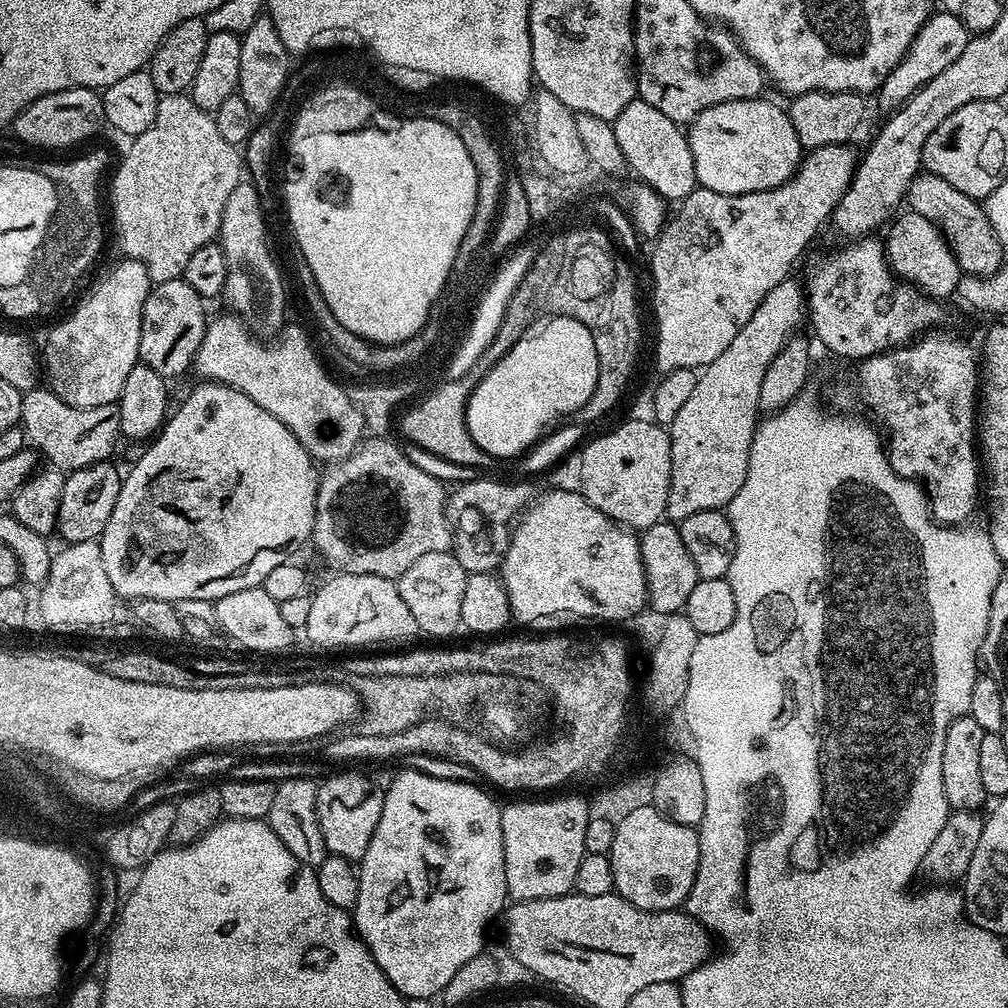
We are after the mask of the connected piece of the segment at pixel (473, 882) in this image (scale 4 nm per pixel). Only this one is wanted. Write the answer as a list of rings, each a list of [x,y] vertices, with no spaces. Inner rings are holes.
[[[408,768],[400,772],[389,784],[386,784],[382,818],[378,818],[378,826],[374,830],[374,838],[370,838],[370,846],[366,846],[366,854],[358,862],[358,902],[354,909],[354,927],[356,935],[364,941],[370,950],[374,962],[386,974],[390,983],[408,1000],[432,1000],[443,993],[445,986],[458,974],[458,966],[466,966],[470,958],[481,955],[485,951],[484,935],[488,932],[488,923],[505,911],[509,899],[506,886],[506,858],[502,846],[501,805],[495,804],[482,789],[481,785],[467,784],[464,780],[447,780],[444,776],[431,776],[428,772],[419,772],[416,768]]]

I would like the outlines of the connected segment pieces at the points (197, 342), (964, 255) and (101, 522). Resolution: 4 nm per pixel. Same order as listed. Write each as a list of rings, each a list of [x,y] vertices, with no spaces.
[[[183,278],[167,280],[156,284],[146,298],[146,306],[142,306],[142,334],[140,335],[140,359],[150,370],[158,370],[158,374],[165,378],[180,376],[184,371],[191,369],[196,362],[198,346],[202,346],[202,338],[206,334],[206,326],[210,319],[210,312],[204,309],[205,297],[190,286]]]
[[[921,171],[910,182],[906,204],[911,211],[940,225],[940,231],[952,245],[952,252],[964,276],[987,278],[1000,269],[1004,257],[1002,246],[994,234],[991,222],[986,218],[981,201],[970,199],[966,194],[962,194],[962,190],[954,190],[950,182],[945,182],[934,173]]]
[[[112,462],[91,464],[63,477],[60,505],[56,511],[56,532],[64,539],[65,545],[87,540],[99,541],[100,535],[106,530],[106,522],[110,522],[110,514],[114,514],[121,479],[121,469],[116,469]]]

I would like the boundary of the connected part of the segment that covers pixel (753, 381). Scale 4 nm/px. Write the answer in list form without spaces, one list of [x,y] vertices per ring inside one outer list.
[[[795,278],[783,280],[754,310],[750,322],[738,330],[734,342],[714,358],[697,375],[694,391],[690,399],[678,410],[674,422],[670,425],[672,438],[672,477],[670,478],[670,494],[668,495],[667,519],[679,522],[690,518],[690,514],[698,514],[698,510],[724,510],[728,503],[742,490],[742,482],[748,477],[748,459],[750,458],[750,446],[752,435],[756,433],[758,413],[760,412],[760,391],[762,390],[762,378],[774,362],[774,358],[786,346],[786,342],[797,335],[796,328],[806,320],[806,292]]]

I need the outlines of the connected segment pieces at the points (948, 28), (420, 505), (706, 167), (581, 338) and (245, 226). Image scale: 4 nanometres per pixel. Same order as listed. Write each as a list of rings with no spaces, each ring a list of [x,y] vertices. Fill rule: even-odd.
[[[933,11],[922,26],[922,30],[918,30],[918,34],[914,38],[910,50],[906,50],[902,62],[898,62],[898,66],[894,66],[894,70],[886,78],[884,85],[878,89],[880,108],[884,114],[891,113],[900,105],[905,104],[923,84],[930,82],[930,78],[934,78],[934,74],[942,74],[942,70],[946,70],[946,66],[950,66],[950,62],[956,61],[958,54],[962,54],[962,50],[966,50],[969,39],[968,28],[955,11]]]
[[[390,439],[370,440],[361,443],[346,459],[323,469],[310,544],[340,572],[374,574],[397,581],[422,554],[449,551],[454,544],[454,528],[448,519],[443,486],[426,469],[419,468],[398,445],[391,444]]]
[[[765,98],[731,100],[710,106],[699,112],[687,125],[686,135],[693,155],[694,174],[699,187],[709,188],[718,194],[750,194],[758,190],[770,190],[785,184],[796,174],[802,159],[798,134],[794,134],[794,122],[790,122],[783,107],[771,104]]]
[[[572,314],[556,316],[545,328],[539,328],[497,360],[468,399],[466,426],[474,442],[494,458],[519,457],[527,452],[545,435],[549,425],[571,417],[571,412],[579,413],[586,398],[594,394],[598,350],[593,329],[578,322]]]
[[[242,182],[234,186],[230,198],[226,198],[226,206],[222,210],[220,235],[218,243],[226,258],[226,282],[222,300],[229,304],[231,311],[239,316],[257,337],[272,338],[285,327],[284,311],[288,308],[288,296],[284,293],[284,276],[268,249],[268,232],[264,229],[264,208],[260,205],[262,194],[251,182]]]

